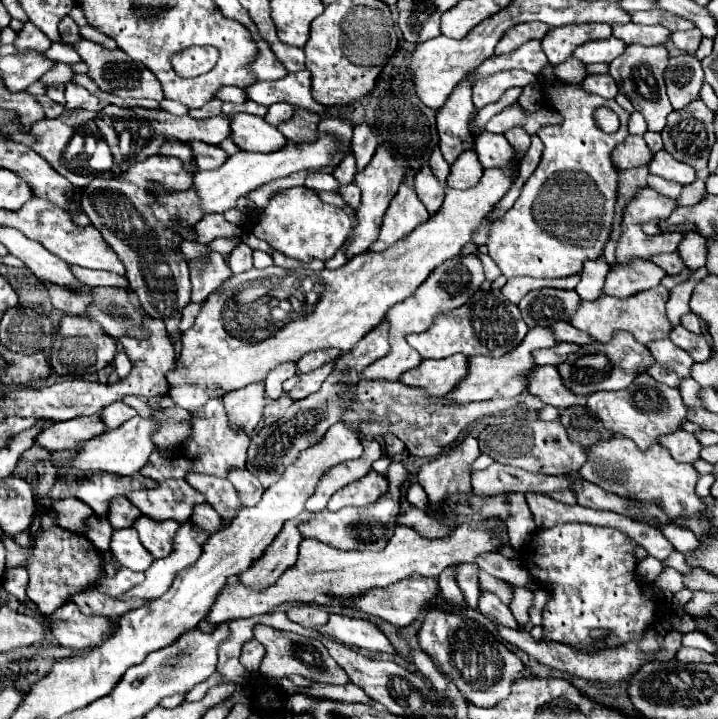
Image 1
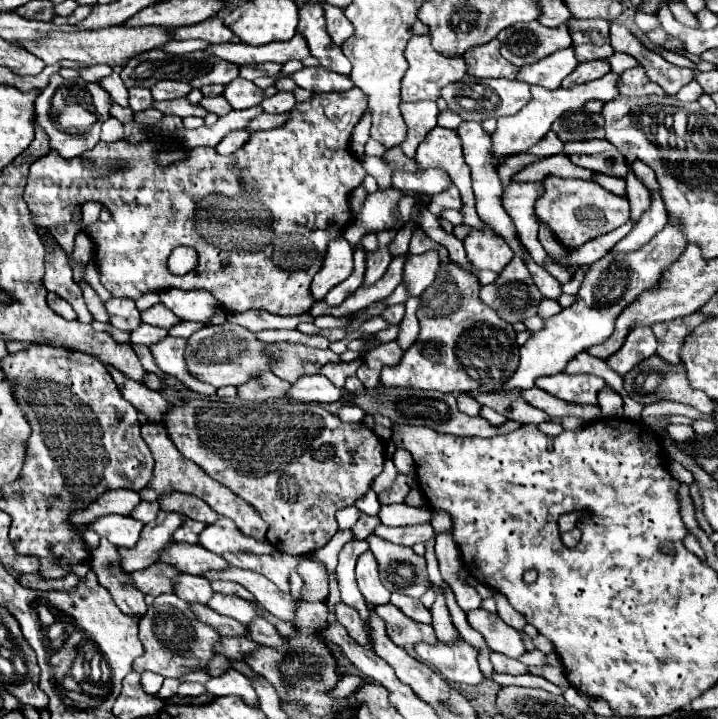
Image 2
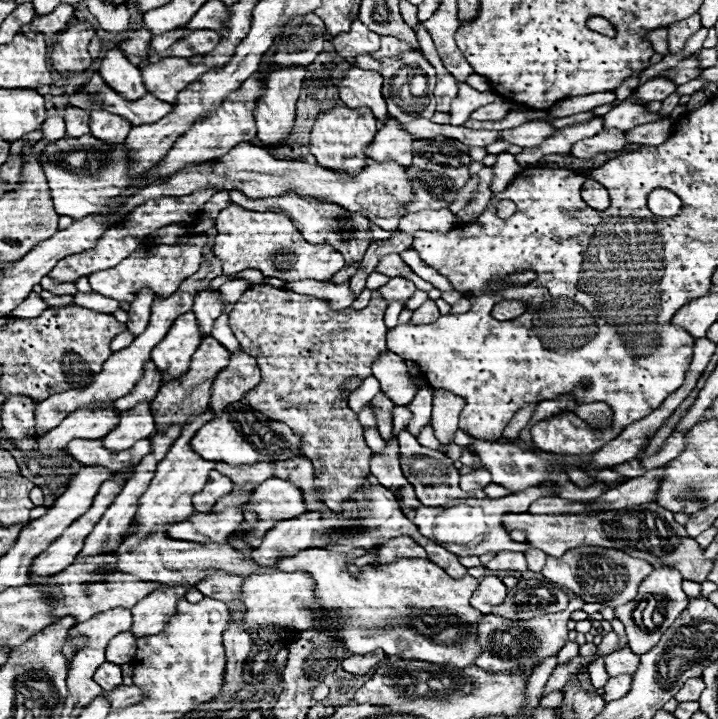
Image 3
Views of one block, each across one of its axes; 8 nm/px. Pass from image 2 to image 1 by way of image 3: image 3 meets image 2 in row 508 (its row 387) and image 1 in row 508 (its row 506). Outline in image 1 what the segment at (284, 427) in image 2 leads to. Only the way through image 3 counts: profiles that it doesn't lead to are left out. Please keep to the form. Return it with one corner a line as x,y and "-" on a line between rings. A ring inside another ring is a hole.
372,470
364,478
348,484
342,490
338,490
330,498
328,510
336,512
336,510
340,510
344,506
368,506
368,504
374,504
386,490
388,490
388,480

